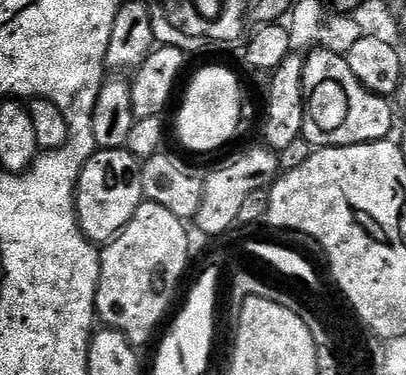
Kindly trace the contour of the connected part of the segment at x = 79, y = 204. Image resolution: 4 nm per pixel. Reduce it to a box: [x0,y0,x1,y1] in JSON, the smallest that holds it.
[74,148,144,246]

